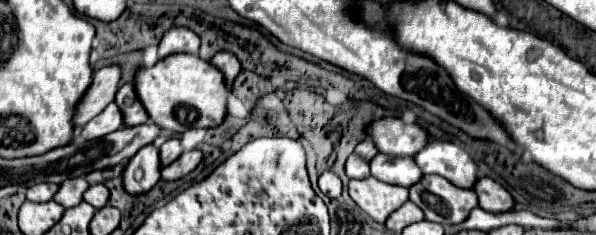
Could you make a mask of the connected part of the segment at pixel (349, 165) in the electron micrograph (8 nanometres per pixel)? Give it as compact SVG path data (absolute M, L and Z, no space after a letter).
M352 154L346 162L346 174L348 174L348 178L368 178L370 176L368 160L364 160L358 154Z

